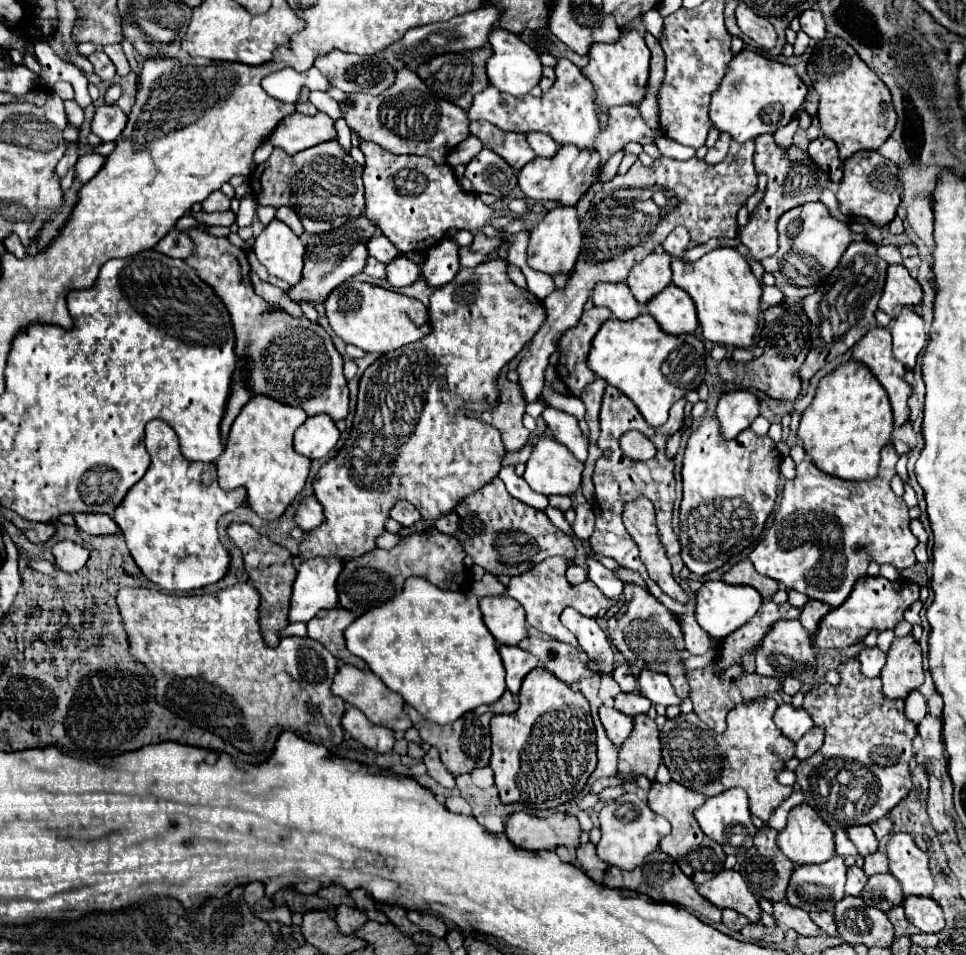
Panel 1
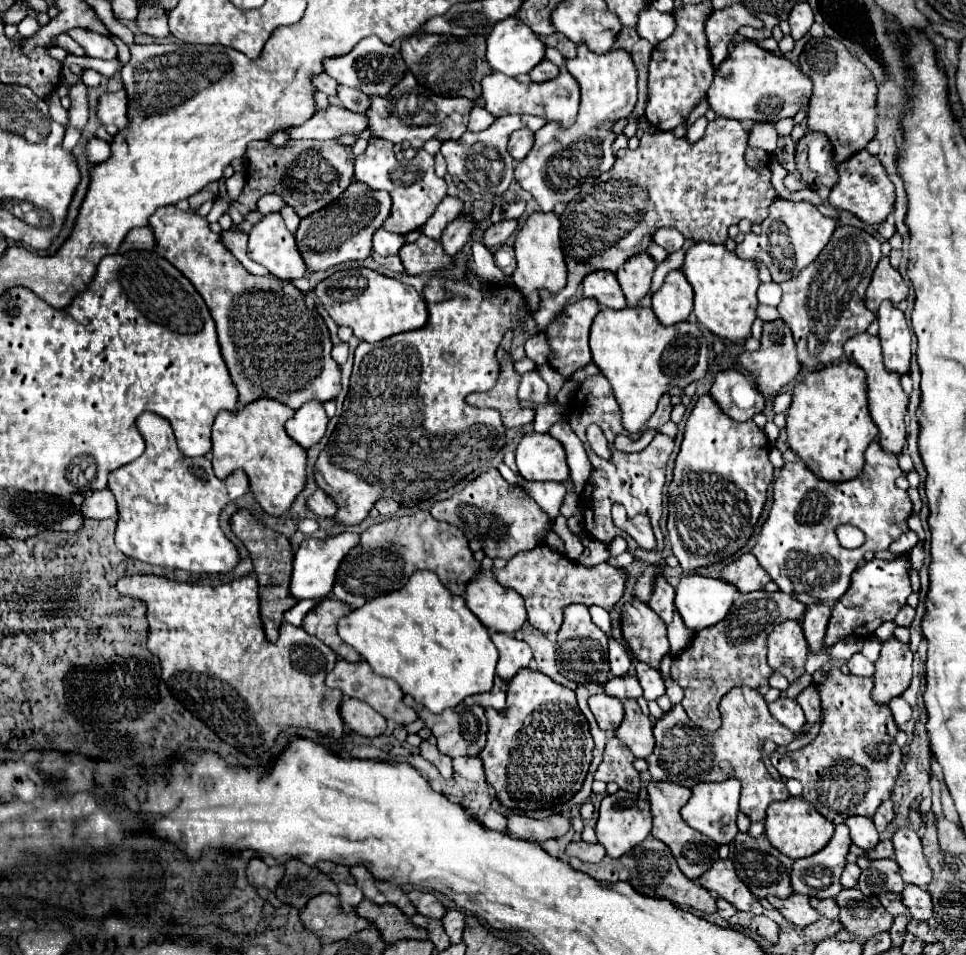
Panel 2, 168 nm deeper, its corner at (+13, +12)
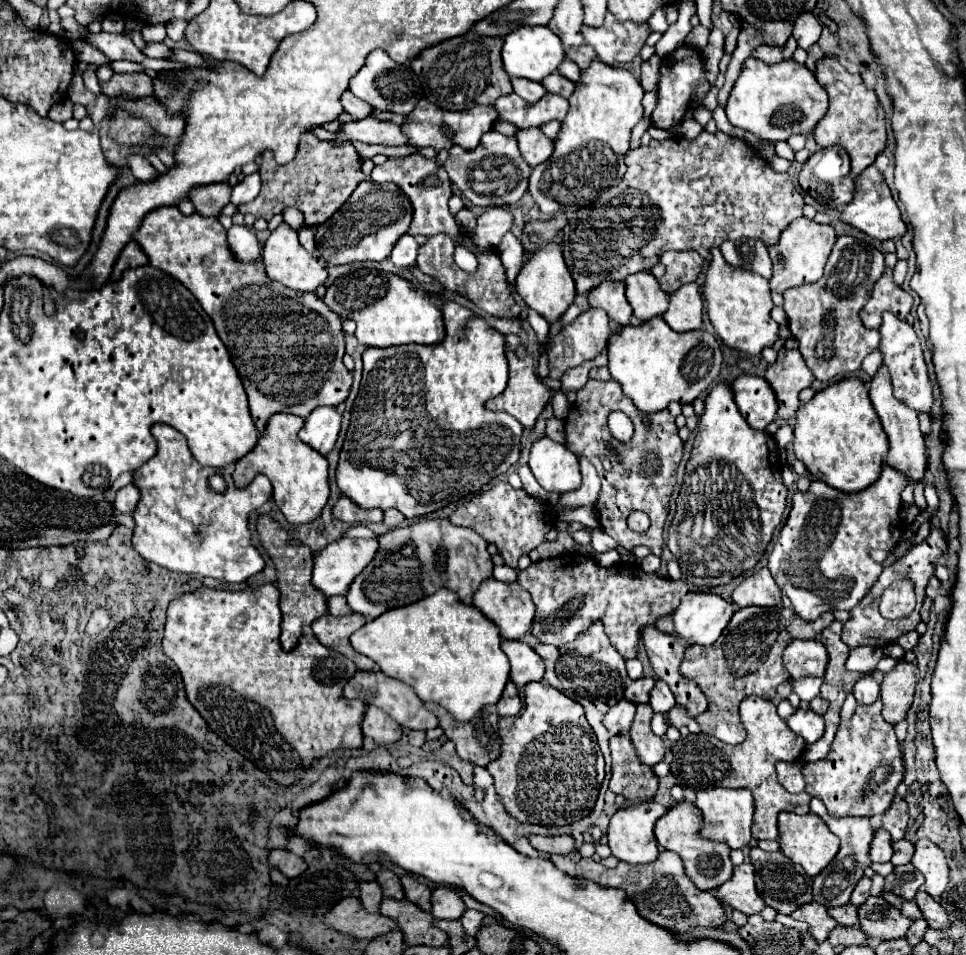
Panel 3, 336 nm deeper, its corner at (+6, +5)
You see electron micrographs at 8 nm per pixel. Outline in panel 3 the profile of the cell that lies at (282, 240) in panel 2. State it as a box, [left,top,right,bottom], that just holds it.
[262,222,328,292]

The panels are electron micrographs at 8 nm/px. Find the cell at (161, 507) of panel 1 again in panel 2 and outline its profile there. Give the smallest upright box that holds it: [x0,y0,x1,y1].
[109,413,249,573]

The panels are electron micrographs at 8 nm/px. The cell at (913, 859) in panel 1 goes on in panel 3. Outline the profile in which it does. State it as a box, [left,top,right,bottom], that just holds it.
[912,840,948,898]

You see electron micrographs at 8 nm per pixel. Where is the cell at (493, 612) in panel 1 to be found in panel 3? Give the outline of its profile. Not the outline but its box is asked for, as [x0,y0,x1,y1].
[474,578,536,640]

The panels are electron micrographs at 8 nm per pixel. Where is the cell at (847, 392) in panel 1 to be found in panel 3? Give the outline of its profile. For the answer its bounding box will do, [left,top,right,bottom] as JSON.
[794,378,888,492]

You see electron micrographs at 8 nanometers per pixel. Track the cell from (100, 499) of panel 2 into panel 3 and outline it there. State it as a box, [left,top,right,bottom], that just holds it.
[114,484,140,514]

